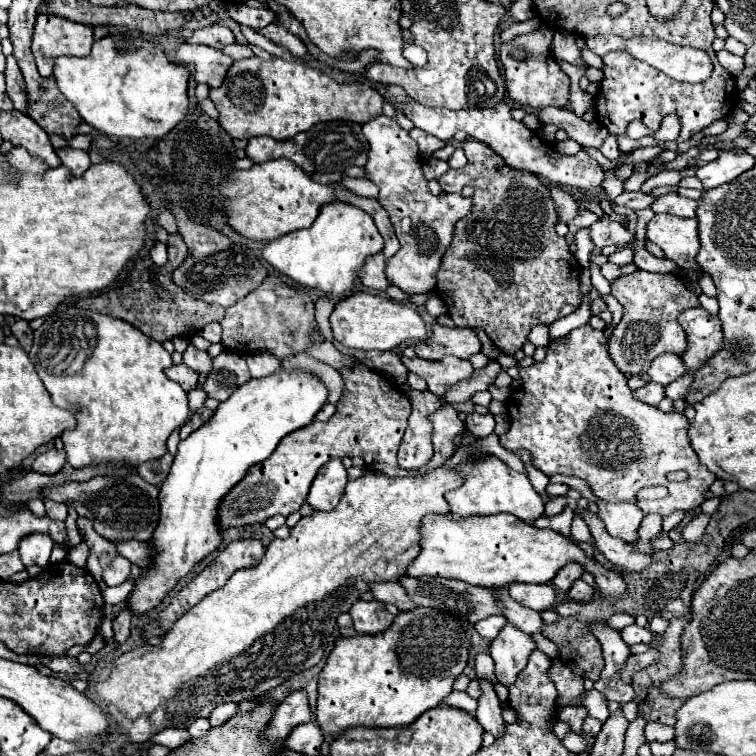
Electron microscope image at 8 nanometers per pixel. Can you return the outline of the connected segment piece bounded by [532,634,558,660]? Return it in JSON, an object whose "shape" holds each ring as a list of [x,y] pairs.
{"shape":[[[532,634],[532,640],[536,642],[536,648],[538,648],[540,652],[544,652],[546,656],[550,656],[552,660],[554,660],[554,658],[558,658],[558,650],[556,650],[556,644],[552,644],[548,638],[544,638],[542,634]]]}

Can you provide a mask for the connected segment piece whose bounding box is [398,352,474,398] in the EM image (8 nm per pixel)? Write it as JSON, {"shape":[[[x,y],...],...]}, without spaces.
{"shape":[[[398,352],[400,360],[404,362],[404,366],[408,368],[408,372],[414,372],[418,376],[422,376],[428,384],[428,390],[436,396],[444,396],[444,392],[458,384],[460,380],[466,380],[472,376],[474,368],[468,360],[456,360],[456,356],[446,356],[444,360],[438,362],[430,362],[430,360],[422,360],[422,358],[404,358]]]}

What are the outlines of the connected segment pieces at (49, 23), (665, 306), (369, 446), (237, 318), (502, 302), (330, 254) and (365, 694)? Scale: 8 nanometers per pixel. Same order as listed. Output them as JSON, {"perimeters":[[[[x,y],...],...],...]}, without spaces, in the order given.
{"perimeters":[[[[40,14],[32,36],[32,54],[42,76],[52,76],[54,60],[62,54],[88,56],[94,44],[94,28],[88,24],[64,20],[62,16]]],[[[636,270],[612,284],[612,296],[622,304],[624,314],[620,324],[612,330],[612,336],[608,340],[608,354],[622,374],[646,374],[650,362],[664,352],[684,354],[686,332],[678,324],[676,316],[690,306],[700,306],[700,302],[696,294],[684,288],[678,276]]],[[[362,364],[340,368],[340,374],[344,380],[344,392],[338,400],[338,410],[334,412],[334,416],[328,422],[312,420],[308,426],[284,436],[276,452],[272,452],[268,460],[254,464],[248,470],[246,478],[236,484],[232,492],[222,500],[220,528],[226,530],[232,526],[248,526],[266,522],[270,516],[276,514],[288,516],[292,512],[298,512],[320,466],[332,458],[360,456],[374,472],[382,472],[388,476],[414,474],[400,468],[396,462],[396,452],[408,426],[408,416],[412,414],[410,400],[394,384],[386,382],[386,378],[382,378],[378,372]]],[[[268,276],[246,298],[242,298],[238,304],[226,308],[226,316],[224,316],[224,320],[220,324],[222,324],[222,344],[226,348],[238,350],[238,352],[262,352],[262,350],[266,350],[266,352],[272,352],[274,356],[278,356],[282,360],[282,358],[286,358],[290,354],[304,352],[308,346],[312,346],[308,336],[316,328],[314,302],[310,300],[310,296],[306,292],[288,286],[286,282],[282,282],[276,276]]],[[[478,140],[462,144],[468,164],[460,170],[448,170],[438,178],[444,192],[460,192],[464,186],[474,188],[472,212],[456,224],[452,244],[442,256],[442,266],[436,272],[436,294],[444,300],[448,316],[456,326],[482,328],[502,354],[512,356],[528,340],[534,326],[550,326],[554,320],[572,314],[580,306],[580,274],[582,266],[570,254],[566,238],[558,236],[554,224],[558,214],[550,198],[550,190],[538,176],[514,170],[492,148]]],[[[334,200],[320,208],[320,214],[310,228],[294,230],[282,238],[276,238],[274,242],[268,242],[262,256],[276,270],[304,286],[320,288],[328,294],[342,294],[348,292],[358,280],[356,272],[364,264],[364,258],[380,252],[382,248],[384,240],[372,216],[352,204]]],[[[422,606],[400,612],[380,636],[338,638],[318,676],[316,724],[330,736],[352,726],[412,724],[452,692],[454,680],[468,664],[468,650],[468,632],[456,616]]]]}

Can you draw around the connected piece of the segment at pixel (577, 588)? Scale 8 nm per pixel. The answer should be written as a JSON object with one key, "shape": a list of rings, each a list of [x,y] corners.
{"shape":[[[576,580],[574,586],[570,588],[568,596],[570,596],[572,600],[576,600],[576,602],[590,602],[590,600],[594,598],[594,588],[592,588],[590,584],[582,582],[582,580]]]}

